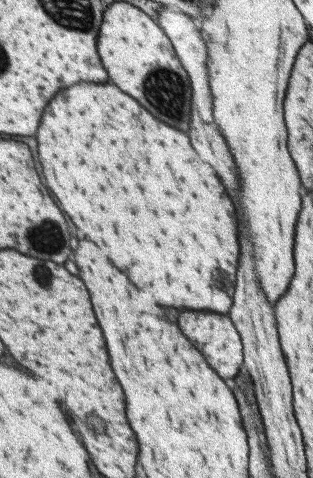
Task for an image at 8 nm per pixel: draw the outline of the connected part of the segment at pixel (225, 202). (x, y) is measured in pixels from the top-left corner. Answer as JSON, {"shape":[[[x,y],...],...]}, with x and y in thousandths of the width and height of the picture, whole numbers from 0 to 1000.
{"shape":[[[259,172],[169,201],[112,293],[118,339],[157,402],[182,410],[182,427],[208,435],[208,452],[233,460],[240,477],[323,527],[348,527],[348,544],[374,561],[399,561],[412,577],[457,569],[444,577],[457,577],[463,603],[514,640],[728,657],[764,538],[744,427],[681,351],[629,331],[585,276],[495,251],[361,176]]]}

